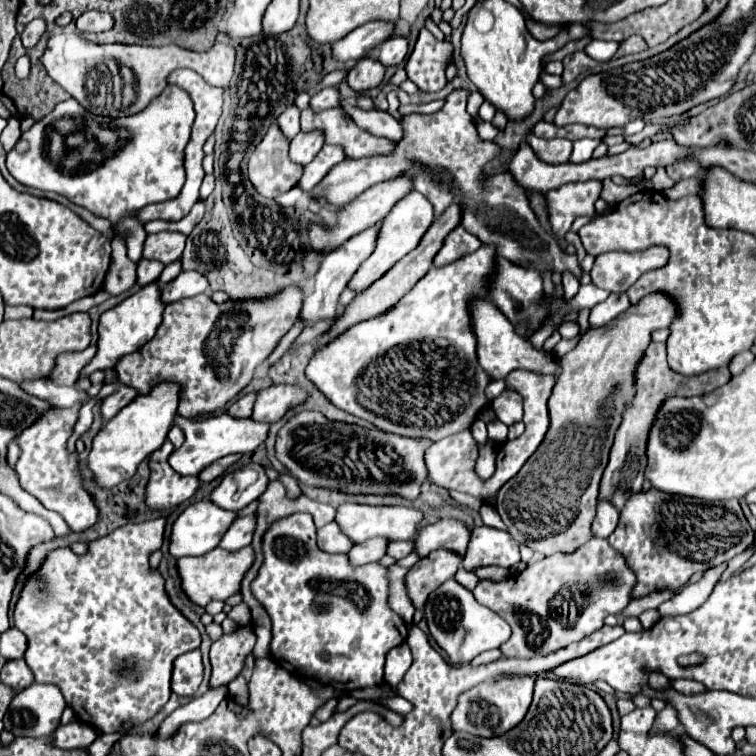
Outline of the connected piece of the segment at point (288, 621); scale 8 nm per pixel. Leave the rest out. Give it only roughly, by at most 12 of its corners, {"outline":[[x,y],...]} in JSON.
{"outline":[[273,521],[251,593],[271,659],[339,695],[381,685],[407,625],[387,567]]}

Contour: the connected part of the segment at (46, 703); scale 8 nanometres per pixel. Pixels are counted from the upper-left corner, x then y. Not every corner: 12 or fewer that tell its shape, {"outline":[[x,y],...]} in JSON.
{"outline":[[33,683],[13,697],[3,723],[15,737],[47,737],[65,699]]}

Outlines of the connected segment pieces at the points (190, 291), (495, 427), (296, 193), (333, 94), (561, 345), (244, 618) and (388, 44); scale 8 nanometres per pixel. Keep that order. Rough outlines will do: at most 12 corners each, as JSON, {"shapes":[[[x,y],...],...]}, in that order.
{"shapes":[[[181,271],[163,285],[163,301],[173,303],[209,291],[199,271]],[[499,419],[487,423],[489,439],[507,441],[507,425]],[[293,187],[289,193],[277,197],[279,205],[291,207],[305,193],[299,187]],[[325,87],[311,97],[313,111],[341,109],[337,87]],[[580,335],[571,340],[562,339],[554,348],[553,355],[561,358],[573,349]],[[245,603],[235,605],[229,615],[235,623],[249,623],[249,607]],[[405,37],[387,39],[381,45],[379,61],[385,67],[403,63]]]}

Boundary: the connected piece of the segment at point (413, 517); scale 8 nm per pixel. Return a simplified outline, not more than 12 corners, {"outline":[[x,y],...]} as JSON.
{"outline":[[343,503],[335,523],[353,541],[413,539],[423,515],[409,507]]}

